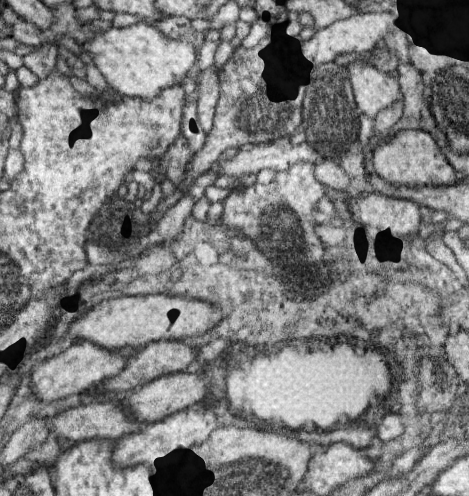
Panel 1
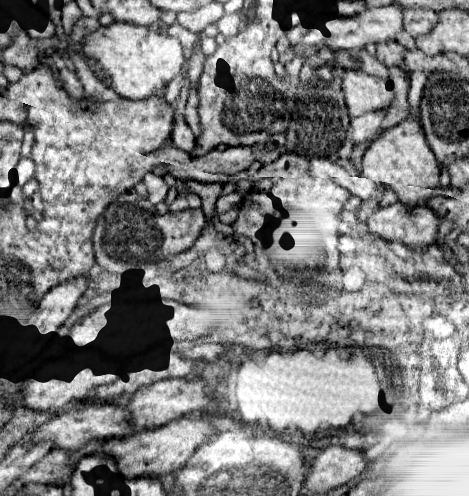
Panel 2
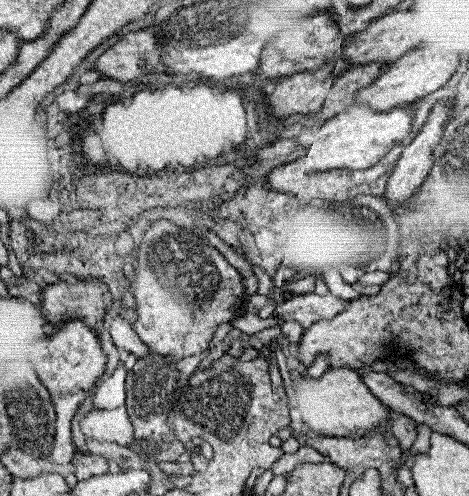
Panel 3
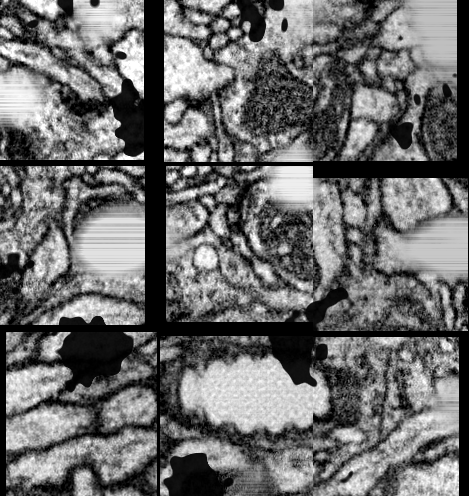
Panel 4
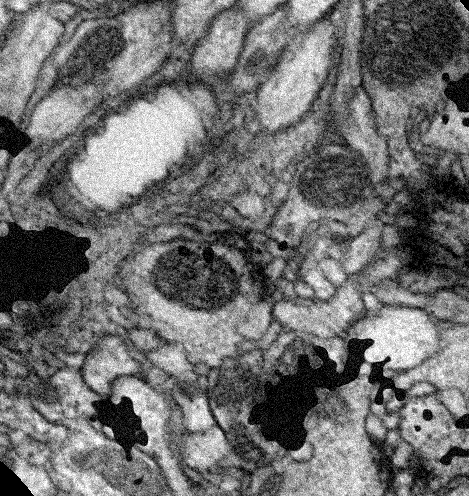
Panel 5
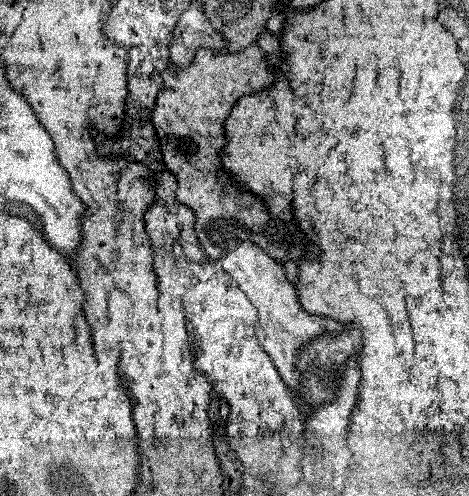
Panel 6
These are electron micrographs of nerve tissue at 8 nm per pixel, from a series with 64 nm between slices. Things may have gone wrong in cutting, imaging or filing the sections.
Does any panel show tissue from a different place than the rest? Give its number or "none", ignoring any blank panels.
6

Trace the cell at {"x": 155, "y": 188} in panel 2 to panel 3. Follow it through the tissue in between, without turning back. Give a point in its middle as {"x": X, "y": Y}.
{"x": 333, "y": 279}

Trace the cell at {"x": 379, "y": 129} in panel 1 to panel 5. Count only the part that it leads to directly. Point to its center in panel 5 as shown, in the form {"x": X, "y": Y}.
{"x": 187, "y": 389}

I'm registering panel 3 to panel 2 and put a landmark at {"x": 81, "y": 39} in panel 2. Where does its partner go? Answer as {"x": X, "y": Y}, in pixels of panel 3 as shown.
{"x": 408, "y": 420}

